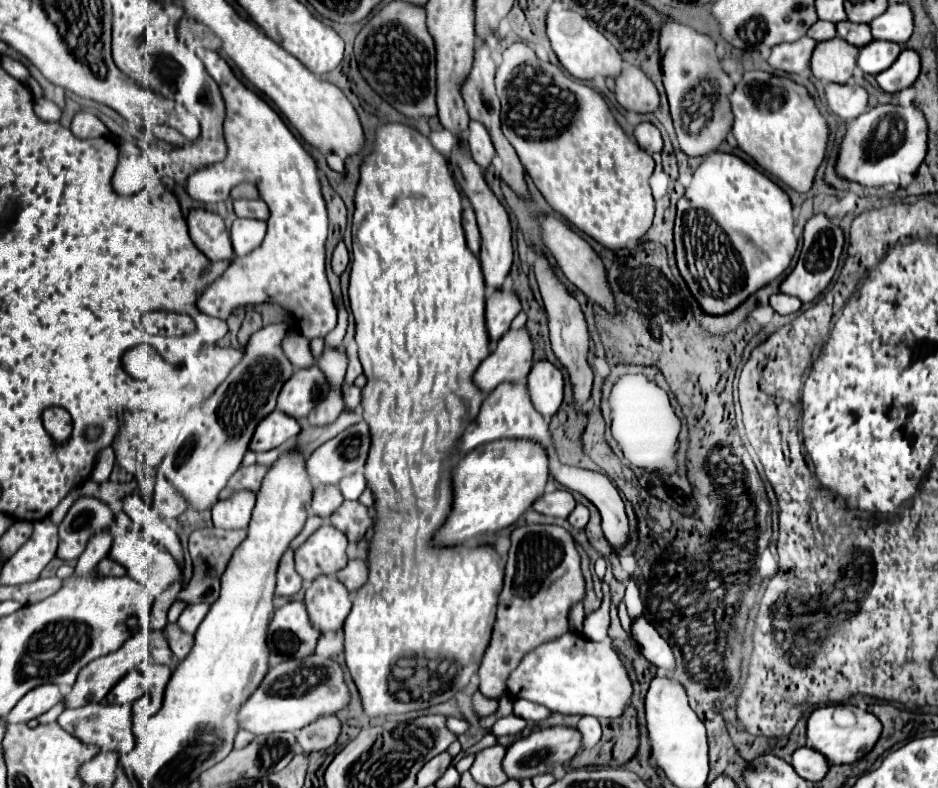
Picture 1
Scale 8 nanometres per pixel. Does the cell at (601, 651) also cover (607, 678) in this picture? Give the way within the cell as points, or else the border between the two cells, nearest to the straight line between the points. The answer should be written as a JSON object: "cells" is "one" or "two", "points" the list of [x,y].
{"cells":"one","points":[[602,666]]}

